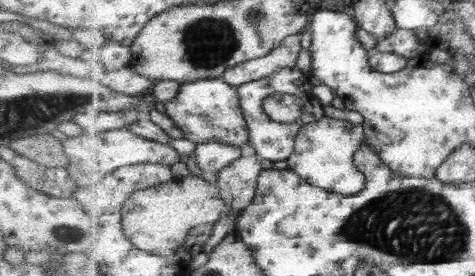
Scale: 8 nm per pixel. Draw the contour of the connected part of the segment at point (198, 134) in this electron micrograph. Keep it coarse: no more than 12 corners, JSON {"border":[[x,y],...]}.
{"border":[[181,85],[159,106],[196,145],[251,145],[238,89]]}

